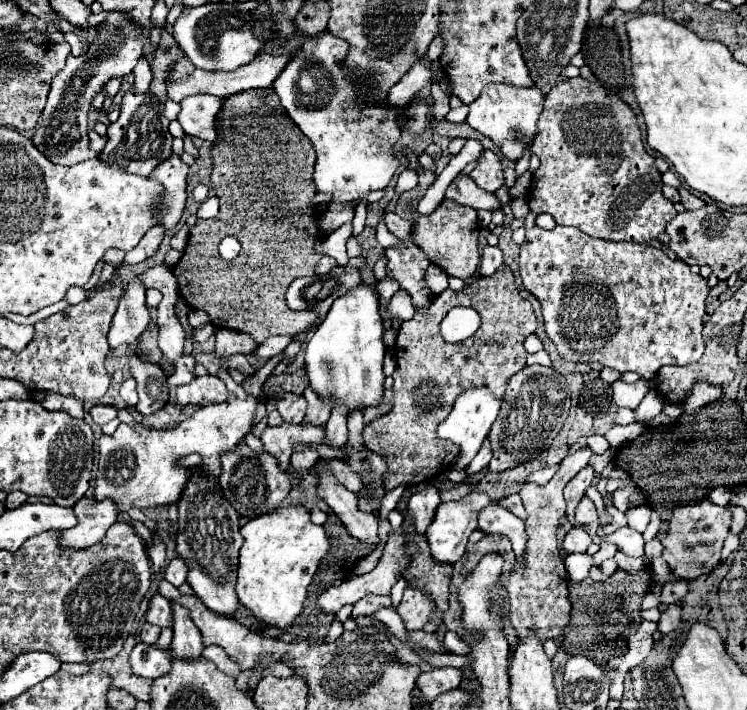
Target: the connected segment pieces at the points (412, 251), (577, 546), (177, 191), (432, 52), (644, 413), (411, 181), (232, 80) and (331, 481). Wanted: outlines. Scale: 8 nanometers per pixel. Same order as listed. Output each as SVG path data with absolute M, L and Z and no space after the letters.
M403 241L399 247L385 249L385 257L387 277L395 279L415 303L425 303L431 295L425 283L425 271L431 265L427 255L413 241Z
M573 527L563 539L565 553L585 553L589 545L591 545L591 535L583 527Z
M175 153L151 171L151 177L161 181L169 193L169 201L165 201L165 205L169 205L171 209L169 209L169 213L165 213L165 221L161 221L161 225L167 231L173 229L177 225L177 221L181 219L185 199L187 199L187 193L185 193L187 175L189 175L189 165L185 165L181 161L181 157Z
M439 35L433 39L431 44L429 45L427 51L427 64L429 66L429 61L432 63L435 59L439 59L441 53L443 51L444 43Z
M651 389L651 391L643 397L643 401L641 401L639 407L635 409L635 413L637 413L639 419L647 419L647 417L655 417L657 413L661 413L661 407L663 407L663 397L661 397L661 393L659 393L657 389Z
M407 169L407 171L403 171L403 173L399 175L397 185L395 185L395 191L397 191L397 193L411 191L415 185L417 185L417 171L415 171L415 169Z
M261 53L255 61L251 61L245 67L239 67L237 71L201 71L197 69L187 57L183 57L175 69L169 73L169 83L167 83L167 97L181 103L185 97L189 95L197 95L197 93L207 93L207 95L215 95L219 99L225 99L229 95L247 91L247 89L257 89L257 87L271 87L273 81L279 77L279 73L285 69L285 65L289 63L291 55L267 55Z
M325 465L317 467L317 495L341 519L341 523L345 525L351 537L367 545L379 547L381 539L377 529L377 523L379 523L377 515L361 511L357 503L357 495L347 491Z

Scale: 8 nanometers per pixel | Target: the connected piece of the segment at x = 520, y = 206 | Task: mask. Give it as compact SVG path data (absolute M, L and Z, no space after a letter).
M517 197L511 201L511 209L513 209L513 215L515 217L525 217L529 213L529 203L527 203L527 197Z

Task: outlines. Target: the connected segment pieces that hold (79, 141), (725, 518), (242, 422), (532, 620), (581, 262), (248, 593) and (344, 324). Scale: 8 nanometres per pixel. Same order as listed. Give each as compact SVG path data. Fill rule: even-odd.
M111 13L107 23L97 27L97 45L91 45L87 55L81 59L71 57L71 61L67 61L67 67L57 73L49 91L47 107L41 115L41 123L33 135L33 145L45 153L49 161L59 165L75 165L97 155L93 149L89 149L87 137L87 113L91 99L111 77L131 73L141 57L141 49L143 41L137 41L137 37L133 37L133 25L129 25L129 19L123 17L123 13Z
M703 497L703 501L679 501L673 505L673 513L667 521L667 529L661 537L663 543L663 559L671 567L671 571L681 579L695 579L699 575L711 573L719 563L719 553L723 541L729 533L731 511L727 507L717 507Z
M220 369L218 377L229 388L229 397L223 403L207 405L197 409L187 421L177 425L177 429L153 429L143 423L127 425L121 423L113 435L101 435L99 439L99 469L95 479L95 499L111 499L119 513L129 511L131 507L149 509L157 505L171 505L179 499L189 471L179 465L179 459L191 453L203 457L203 475L219 477L219 453L233 449L253 427L255 409L259 403L267 403L273 397L269 387L261 389L261 395L255 397L235 383L227 370Z
M589 447L579 449L561 461L557 475L545 487L539 487L537 483L525 483L523 489L519 491L523 505L529 513L525 521L527 547L525 547L525 563L515 563L505 583L507 601L509 601L509 619L511 627L517 629L519 633L535 631L541 643L549 639L557 641L563 635L563 629L569 625L569 613L571 613L569 591L567 591L569 577L561 559L557 531L561 527L561 519L565 517L563 489L583 467L587 467L589 457L591 457Z
M563 225L553 231L533 227L521 243L519 273L523 287L539 299L545 333L565 361L601 363L621 373L635 371L643 379L651 379L665 365L689 365L703 355L703 305L709 285L701 275L691 273L687 263L671 259L661 249L643 243L595 239Z
M289 505L251 519L241 527L241 535L245 543L239 553L237 597L259 621L287 633L303 609L307 587L321 559L327 555L329 541L325 529L311 521L303 505Z
M359 285L353 293L339 297L327 319L317 327L305 347L305 369L309 387L325 399L333 397L333 407L347 405L347 415L377 407L383 401L383 323L379 315L379 299L373 285Z

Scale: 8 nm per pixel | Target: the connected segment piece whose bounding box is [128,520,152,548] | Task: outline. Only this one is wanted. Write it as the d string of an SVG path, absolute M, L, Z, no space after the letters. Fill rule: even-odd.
M132 520L128 523L134 527L136 533L142 538L142 540L146 544L146 547L149 548L152 545L151 530L140 521Z

